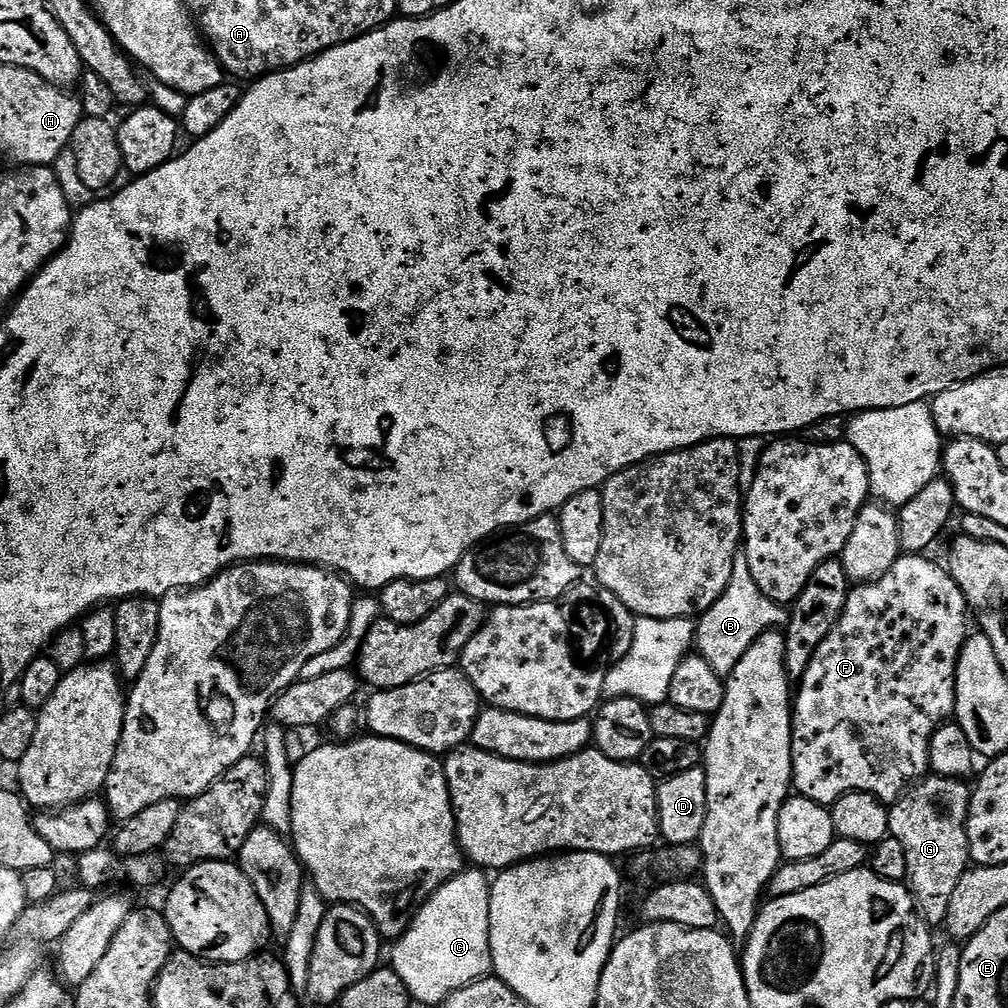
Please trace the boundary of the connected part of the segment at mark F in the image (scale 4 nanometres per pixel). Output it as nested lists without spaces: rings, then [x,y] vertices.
[[[902,554],[894,566],[877,580],[869,584],[857,584],[849,591],[848,601],[839,622],[826,634],[822,646],[810,658],[806,674],[799,677],[800,692],[794,696],[794,715],[792,717],[792,782],[799,795],[814,802],[831,806],[838,798],[851,792],[869,792],[885,802],[895,802],[917,783],[929,775],[928,751],[930,738],[941,724],[951,721],[956,711],[956,667],[960,661],[960,652],[968,641],[970,629],[970,609],[958,582],[954,582],[943,563],[935,564],[924,554]]]

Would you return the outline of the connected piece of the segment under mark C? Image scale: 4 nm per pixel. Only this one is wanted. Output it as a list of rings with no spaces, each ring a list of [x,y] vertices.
[[[465,870],[447,882],[432,895],[416,915],[399,940],[391,945],[390,966],[406,982],[406,990],[413,1001],[419,1004],[443,1005],[444,999],[459,988],[473,984],[475,980],[487,977],[492,972],[490,954],[490,880],[483,871]]]

